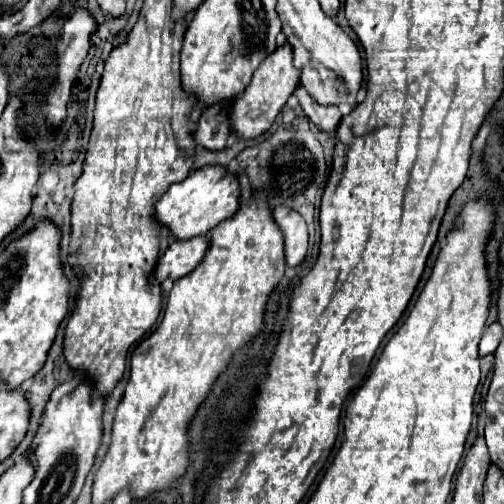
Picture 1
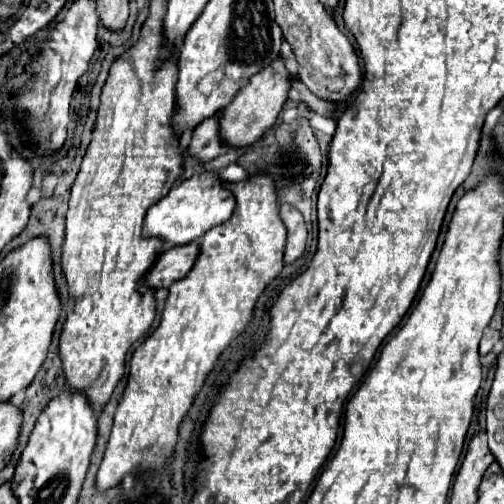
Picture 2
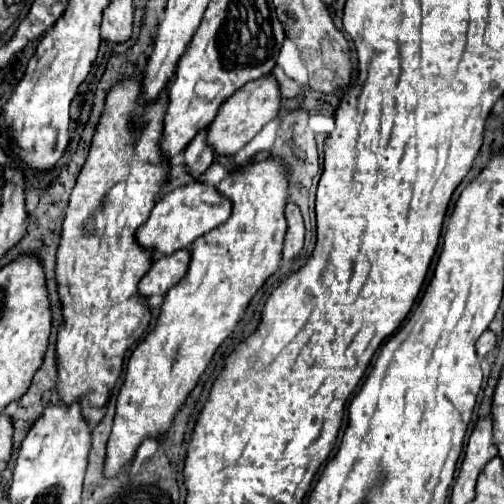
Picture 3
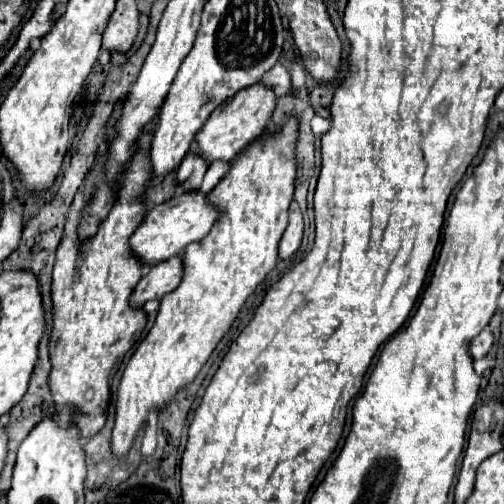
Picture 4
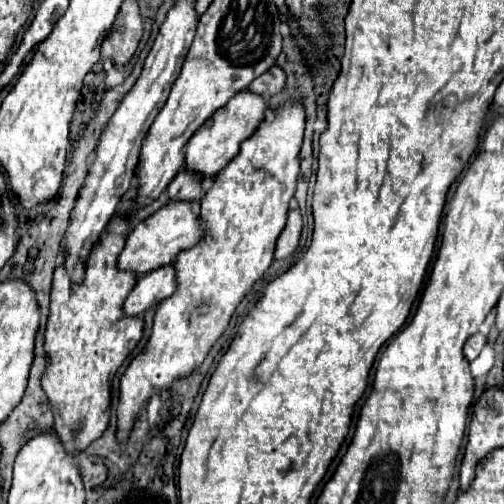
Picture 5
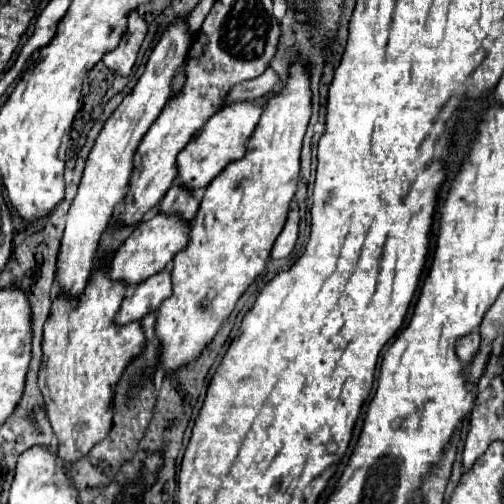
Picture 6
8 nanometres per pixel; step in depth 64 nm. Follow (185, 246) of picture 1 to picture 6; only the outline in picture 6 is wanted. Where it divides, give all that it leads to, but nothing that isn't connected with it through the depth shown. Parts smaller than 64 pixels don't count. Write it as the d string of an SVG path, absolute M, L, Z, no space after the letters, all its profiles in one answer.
M164 270L144 280L144 284L136 284L136 288L130 288L126 292L116 322L128 324L134 320L142 320L148 312L158 310L158 306L168 296L172 296L172 276L168 270Z

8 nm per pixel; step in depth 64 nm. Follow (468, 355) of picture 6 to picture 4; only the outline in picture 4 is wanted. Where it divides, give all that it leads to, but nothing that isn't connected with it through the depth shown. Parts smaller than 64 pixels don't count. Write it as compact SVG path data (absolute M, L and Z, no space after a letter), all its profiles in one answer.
M486 328L486 330L482 330L474 340L472 340L472 344L470 344L470 354L472 354L472 358L482 358L484 354L488 354L488 350L492 348L492 344L494 344L494 334Z

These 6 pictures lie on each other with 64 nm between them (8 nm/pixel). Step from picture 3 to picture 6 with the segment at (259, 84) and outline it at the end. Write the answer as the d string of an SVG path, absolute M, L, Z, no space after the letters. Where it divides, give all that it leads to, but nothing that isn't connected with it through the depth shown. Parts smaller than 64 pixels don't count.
M250 100L232 102L232 104L224 106L222 110L218 110L208 120L208 124L204 124L204 128L200 132L196 132L196 136L192 136L192 140L180 150L180 156L178 156L180 182L184 186L188 186L190 190L208 186L226 164L244 156L246 142L248 142L250 134L254 132L260 116L262 116L262 106L256 102L250 102Z

